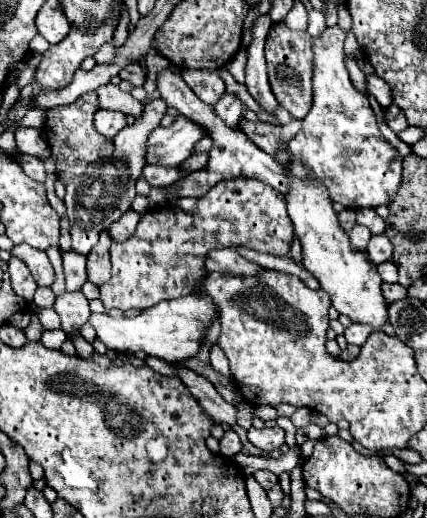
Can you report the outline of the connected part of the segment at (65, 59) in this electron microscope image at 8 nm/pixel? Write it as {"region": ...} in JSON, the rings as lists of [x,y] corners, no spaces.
{"region":[[[113,20],[105,22],[97,30],[81,32],[71,28],[65,40],[51,46],[37,68],[37,82],[43,90],[59,90],[65,88],[71,80],[75,70],[87,56],[93,56],[105,42],[113,38],[115,26]]]}

